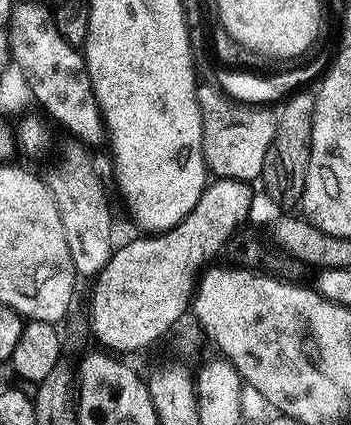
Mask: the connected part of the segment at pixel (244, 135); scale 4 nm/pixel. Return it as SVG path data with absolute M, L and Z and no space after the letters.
M211 82L200 83L195 93L203 119L203 157L208 173L220 180L258 181L263 175L265 158L273 142L276 113L267 106L232 100Z

